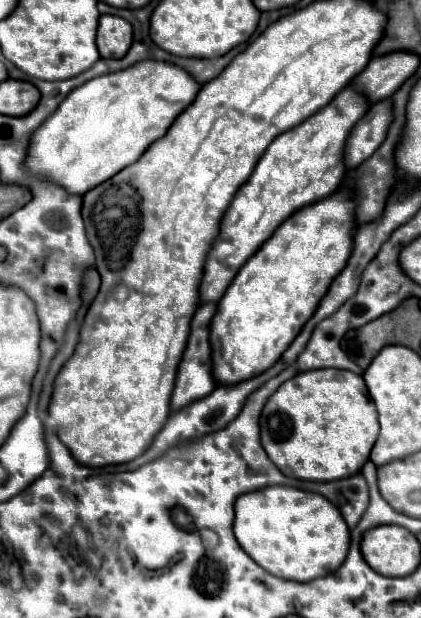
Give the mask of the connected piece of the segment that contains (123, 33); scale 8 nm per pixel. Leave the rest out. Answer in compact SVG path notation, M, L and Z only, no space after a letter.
M100 16L96 44L102 58L122 58L132 44L132 26L120 16Z

